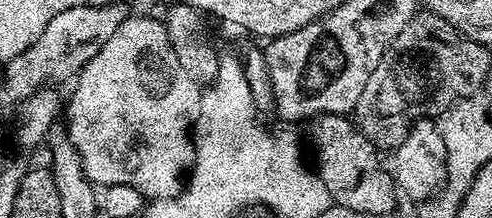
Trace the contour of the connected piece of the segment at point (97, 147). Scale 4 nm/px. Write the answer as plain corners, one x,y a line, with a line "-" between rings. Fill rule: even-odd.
130,16
122,24
118,24
118,32
114,32
114,36
110,36
110,40
106,40
106,44
102,44
102,52
98,52
98,56
94,56
94,60
90,60
81,68
74,79
74,85
76,87
72,90
72,96
68,102
66,100
66,116
68,112
66,133
70,144
74,144
78,156
82,160
82,168
86,172
88,181
100,188
114,185
129,186
136,189
144,200
162,202
167,198
177,198
185,188
186,179
192,169
192,163
196,161
196,147
192,141
192,128
196,121
196,114
200,111
202,90
197,82
184,71
182,64
178,64
178,56
174,56
174,48
170,48
167,25
147,16
141,16
141,18

